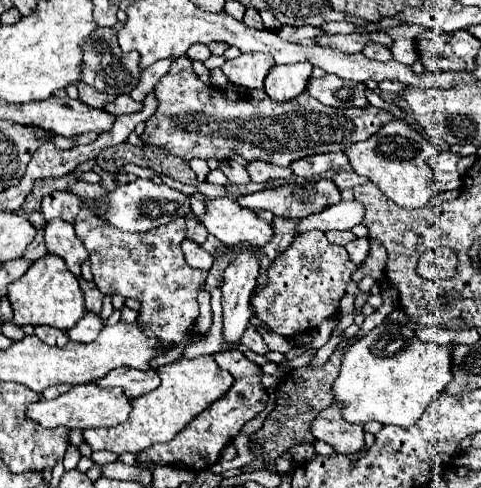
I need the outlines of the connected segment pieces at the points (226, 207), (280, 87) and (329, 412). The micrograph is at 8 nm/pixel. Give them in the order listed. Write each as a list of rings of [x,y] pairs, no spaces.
[[[227,197],[205,199],[205,215],[195,219],[207,229],[207,233],[217,237],[227,247],[233,247],[233,243],[239,241],[263,247],[269,241],[269,235],[273,235],[273,227],[269,223]]]
[[[295,63],[295,65],[275,65],[269,75],[265,77],[265,95],[275,101],[291,101],[303,93],[309,77],[311,77],[309,63]]]
[[[333,405],[313,419],[311,433],[315,439],[329,443],[343,455],[351,455],[363,447],[363,427],[345,423],[345,419],[341,419],[341,411],[337,411]]]

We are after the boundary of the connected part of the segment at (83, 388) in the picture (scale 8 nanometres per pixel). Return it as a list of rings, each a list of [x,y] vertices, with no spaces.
[[[83,383],[73,385],[67,393],[57,399],[41,399],[31,403],[25,411],[27,419],[39,423],[41,427],[67,427],[67,429],[87,429],[87,427],[115,427],[129,417],[129,397],[121,395],[121,391],[105,391],[103,387]]]

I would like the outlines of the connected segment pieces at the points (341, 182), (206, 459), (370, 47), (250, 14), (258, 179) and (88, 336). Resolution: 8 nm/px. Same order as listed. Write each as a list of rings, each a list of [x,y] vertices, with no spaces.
[[[339,169],[339,171],[335,171],[333,173],[333,183],[343,191],[343,189],[351,189],[351,187],[357,187],[357,185],[361,185],[361,183],[367,183],[369,179],[365,179],[365,177],[359,177],[355,171],[351,171],[351,169]]]
[[[223,351],[213,355],[215,363],[221,369],[227,369],[235,381],[231,389],[217,401],[213,401],[201,415],[197,415],[193,421],[187,423],[185,429],[181,429],[171,441],[167,443],[155,443],[153,447],[147,447],[145,451],[137,453],[137,467],[151,469],[151,465],[175,465],[175,467],[187,467],[191,471],[209,469],[217,459],[221,457],[221,451],[235,439],[235,435],[241,431],[241,427],[253,419],[259,411],[267,405],[267,391],[261,385],[261,367],[249,361],[241,351]]]
[[[369,41],[369,43],[365,45],[363,55],[365,55],[367,59],[373,59],[373,61],[389,61],[389,59],[391,59],[391,51],[389,51],[385,45],[375,43],[375,41]]]
[[[247,9],[247,11],[245,11],[243,23],[245,23],[247,27],[253,27],[253,29],[265,29],[265,25],[263,25],[263,21],[261,21],[259,13],[257,13],[257,11],[253,11],[253,9]]]
[[[251,161],[251,163],[247,163],[245,169],[247,169],[251,181],[255,181],[255,183],[263,183],[263,181],[269,181],[269,179],[291,177],[291,171],[287,167],[279,167],[279,165],[263,163],[263,161]]]
[[[87,313],[75,327],[71,327],[69,331],[65,331],[65,335],[71,341],[77,341],[77,343],[91,343],[91,341],[97,339],[101,327],[103,327],[103,319],[99,315]]]

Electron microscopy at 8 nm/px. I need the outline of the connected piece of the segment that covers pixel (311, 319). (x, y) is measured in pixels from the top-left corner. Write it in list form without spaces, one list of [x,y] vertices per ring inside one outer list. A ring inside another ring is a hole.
[[[309,231],[305,235],[295,235],[291,245],[269,267],[267,283],[253,295],[251,309],[273,333],[297,339],[339,313],[339,299],[345,295],[345,287],[355,269],[345,247],[329,243],[325,233]]]

